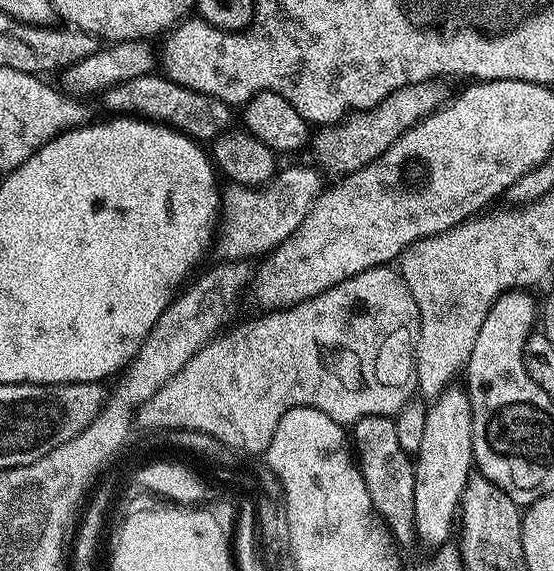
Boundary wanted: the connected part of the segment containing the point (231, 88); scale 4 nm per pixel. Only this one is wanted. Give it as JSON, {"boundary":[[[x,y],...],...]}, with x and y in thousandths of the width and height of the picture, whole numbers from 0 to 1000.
{"boundary":[[[359,30],[336,32],[305,54],[307,70],[296,91],[291,89],[289,112],[298,135],[309,138],[310,144],[329,147],[361,165],[397,172],[412,184],[437,186],[464,159],[448,158],[440,144],[412,144],[412,102],[404,102],[404,88],[397,88],[397,77],[404,77],[406,58],[406,54],[384,49]]]}

